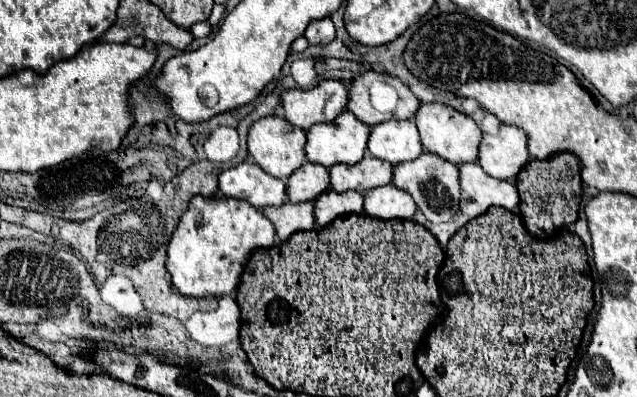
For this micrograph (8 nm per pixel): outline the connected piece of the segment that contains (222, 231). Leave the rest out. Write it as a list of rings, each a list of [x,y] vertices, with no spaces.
[[[193,197],[167,247],[167,271],[187,297],[223,297],[237,289],[249,251],[273,247],[273,223],[247,201],[227,197]]]

